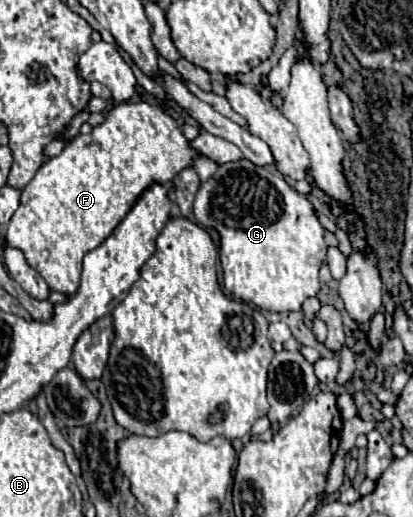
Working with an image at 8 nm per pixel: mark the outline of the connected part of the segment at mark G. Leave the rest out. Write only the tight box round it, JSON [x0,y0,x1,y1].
[193,158,329,312]

